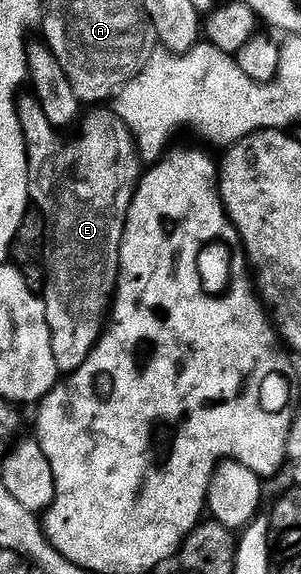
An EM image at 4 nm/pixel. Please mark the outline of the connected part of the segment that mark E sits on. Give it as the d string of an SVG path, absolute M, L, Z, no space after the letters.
M33 95L21 97L17 98L16 104L20 141L26 146L26 195L29 204L41 213L42 224L46 227L40 296L50 332L52 359L59 374L69 375L84 364L86 356L102 336L104 318L116 288L118 248L122 242L126 212L134 188L138 186L140 154L132 130L122 122L119 114L109 108L91 108L94 110L77 122L78 134L71 141L62 142L58 138L61 137L59 130L44 119L38 100Z

